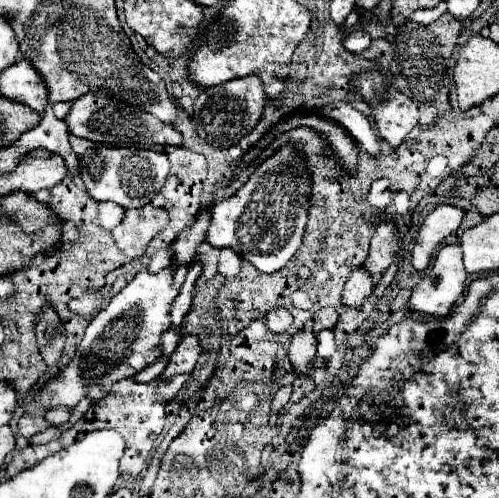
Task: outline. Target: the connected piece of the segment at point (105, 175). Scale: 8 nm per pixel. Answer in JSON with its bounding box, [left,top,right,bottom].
[80,147,170,209]

